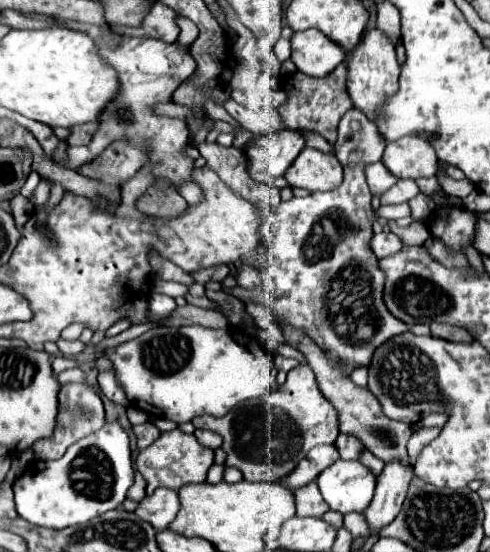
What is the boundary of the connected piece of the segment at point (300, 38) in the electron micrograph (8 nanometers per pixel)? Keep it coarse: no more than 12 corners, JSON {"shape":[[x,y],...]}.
{"shape":[[317,29],[293,33],[291,61],[309,77],[343,63],[345,51]]}

